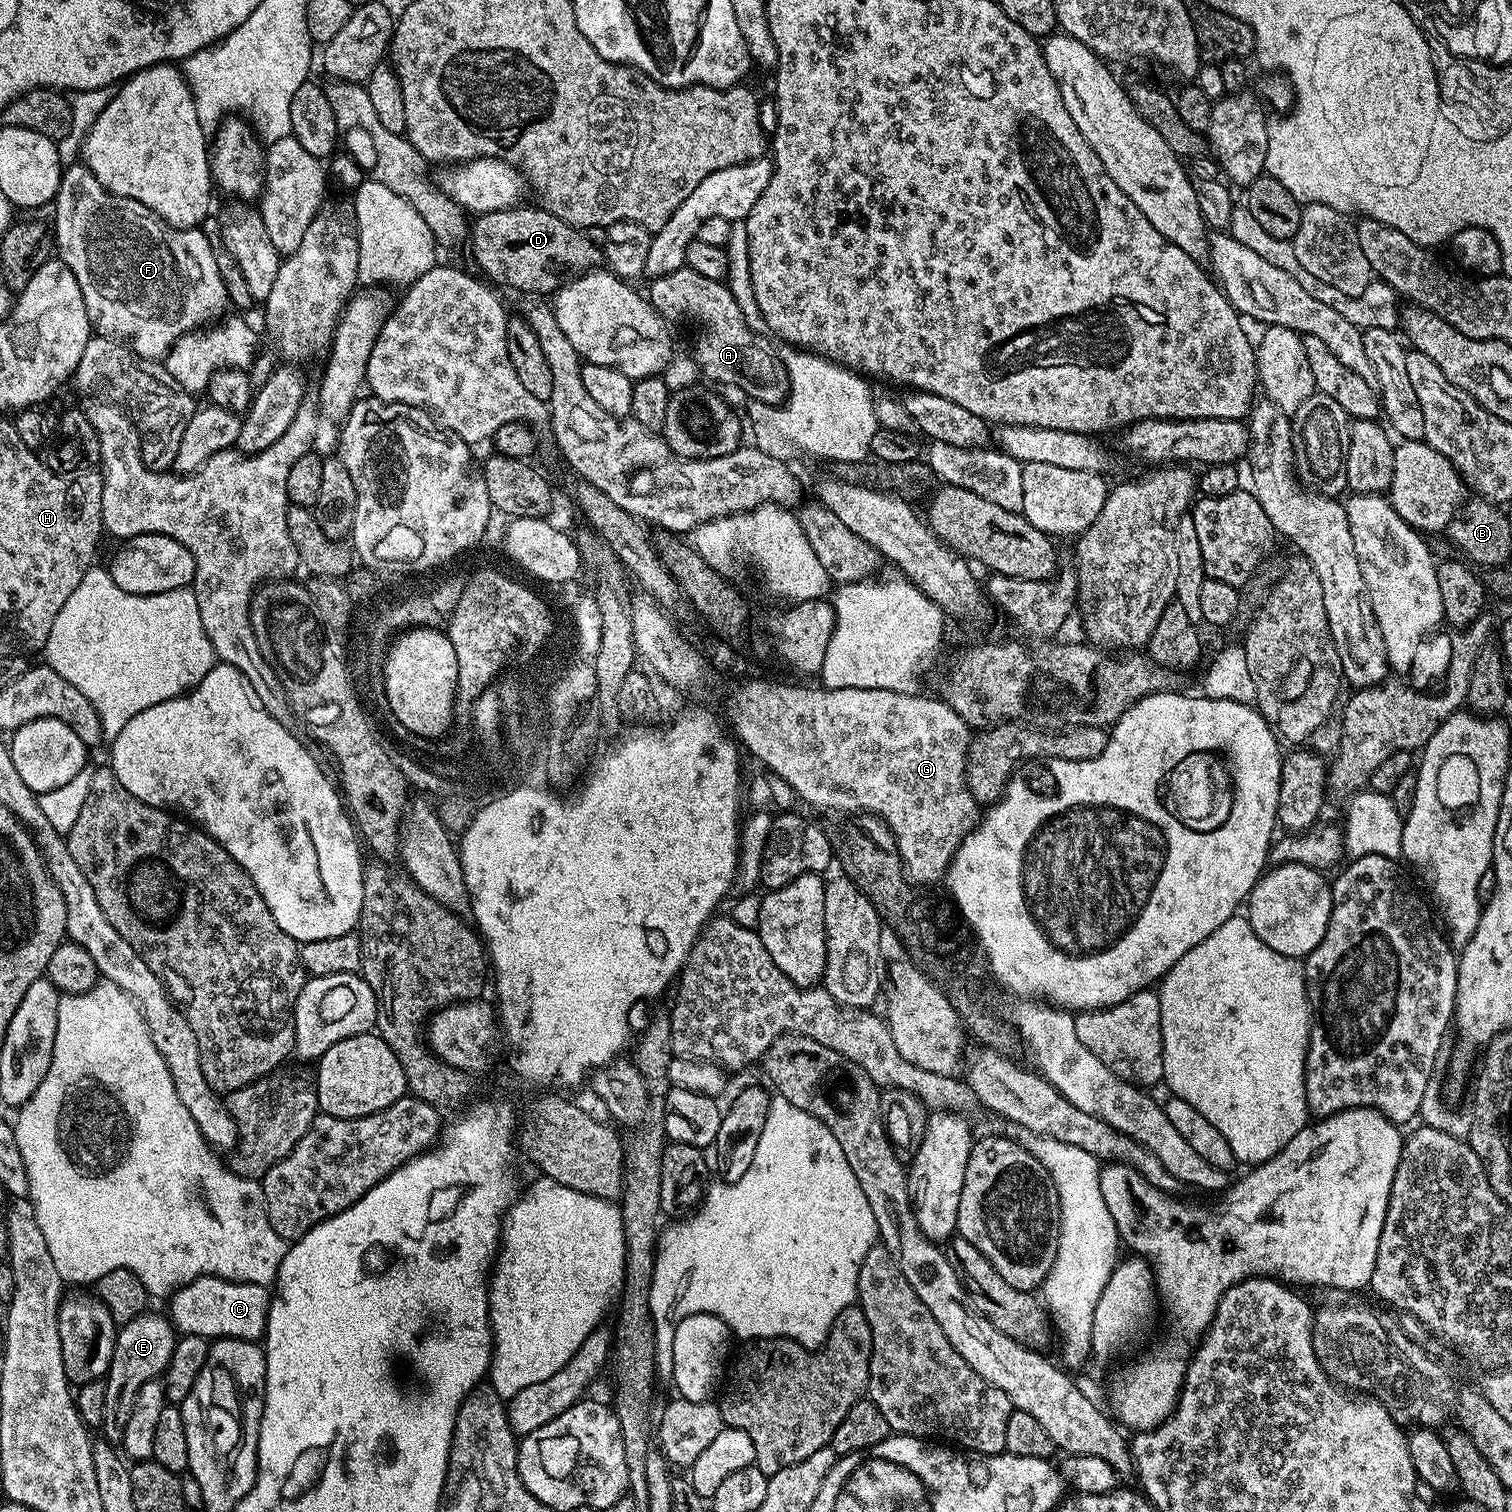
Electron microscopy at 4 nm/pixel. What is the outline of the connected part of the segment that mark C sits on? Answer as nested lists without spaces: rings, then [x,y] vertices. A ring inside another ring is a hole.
[[[199,1276],[172,1293],[168,1300],[168,1316],[181,1335],[200,1336],[207,1340],[234,1337],[236,1340],[259,1341],[267,1328],[271,1297],[269,1289],[263,1284]]]

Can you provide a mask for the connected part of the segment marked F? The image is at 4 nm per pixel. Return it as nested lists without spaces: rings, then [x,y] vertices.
[[[83,162],[63,169],[55,208],[54,248],[58,259],[74,270],[74,278],[84,278],[82,298],[86,298],[86,314],[95,335],[108,336],[108,320],[116,320],[120,340],[123,336],[136,336],[136,344],[140,344],[148,336],[152,356],[160,358],[180,336],[197,329],[210,316],[225,311],[224,304],[226,308],[229,303],[226,286],[222,274],[218,274],[214,250],[200,228],[170,226],[154,210],[142,206],[142,202],[106,190]]]

